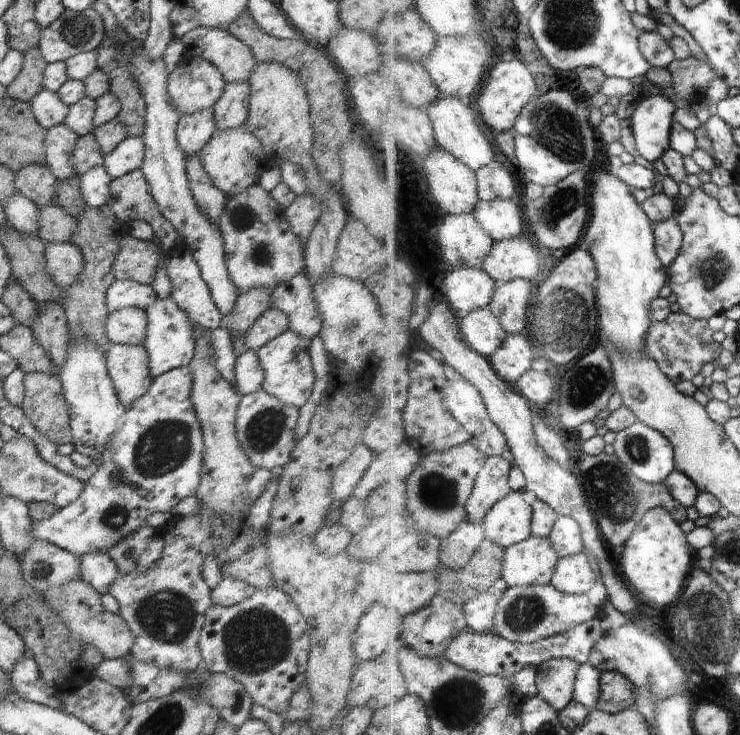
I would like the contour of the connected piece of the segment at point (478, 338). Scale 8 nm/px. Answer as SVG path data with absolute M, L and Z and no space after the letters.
M490 306L462 316L461 328L471 348L489 359L503 346L509 336L499 316Z

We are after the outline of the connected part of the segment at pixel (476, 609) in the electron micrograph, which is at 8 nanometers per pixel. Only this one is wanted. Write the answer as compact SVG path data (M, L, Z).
M502 578L494 587L490 587L488 592L465 604L469 629L480 633L494 632L499 604L503 602L510 587L508 581Z

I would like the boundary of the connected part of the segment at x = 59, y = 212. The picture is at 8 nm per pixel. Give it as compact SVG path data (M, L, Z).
M56 205L44 206L39 212L38 237L45 243L70 243L78 226L77 220Z

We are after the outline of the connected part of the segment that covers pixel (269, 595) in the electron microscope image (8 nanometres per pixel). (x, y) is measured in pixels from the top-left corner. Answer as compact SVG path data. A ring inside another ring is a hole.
M275 587L256 589L256 592L240 604L229 607L211 604L206 610L206 620L199 632L202 666L211 674L222 673L239 682L250 695L253 704L264 706L275 717L288 708L288 700L294 692L306 685L307 660L310 652L310 630L304 617L298 612L292 599Z

